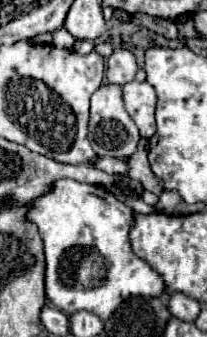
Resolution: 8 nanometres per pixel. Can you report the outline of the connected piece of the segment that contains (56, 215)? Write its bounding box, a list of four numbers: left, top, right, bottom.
[26,180,166,320]

